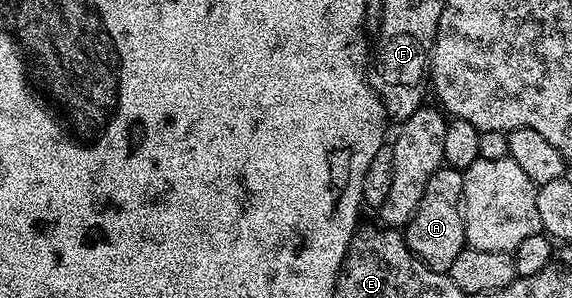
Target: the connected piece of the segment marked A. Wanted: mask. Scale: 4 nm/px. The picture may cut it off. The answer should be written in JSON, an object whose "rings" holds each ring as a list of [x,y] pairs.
{"rings":[[[443,165],[430,176],[430,184],[426,184],[426,192],[422,192],[422,200],[409,220],[408,225],[403,227],[402,237],[408,249],[421,258],[432,270],[447,272],[458,260],[458,252],[466,249],[464,240],[464,215],[462,213],[462,195],[464,192],[464,175],[461,171],[455,170],[453,166]]]}

